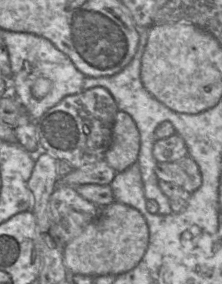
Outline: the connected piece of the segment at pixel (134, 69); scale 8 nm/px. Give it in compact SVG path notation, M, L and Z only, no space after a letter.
M139 28L139 45L137 51L130 61L130 63L120 72L112 76L103 76L103 77L86 77L83 83L83 89L91 89L94 87L103 87L107 89L112 95L118 110L128 113L134 120L139 134L140 134L140 150L138 155L138 164L140 167L142 183L144 188L144 195L146 199L153 199L158 203L159 210L158 214L168 215L172 213L170 207L170 199L161 191L159 187L159 179L156 175L156 165L157 161L153 156L153 145L156 141L155 139L155 130L164 121L170 122L176 132L181 132L186 134L188 143L190 145L191 151L194 152L194 155L199 155L204 151L204 141L198 139L197 132L194 131L194 126L191 122L184 120L189 120L188 116L175 112L165 106L163 103L154 98L143 86L140 78L141 70L141 59L144 52L145 46L147 44L149 28Z

